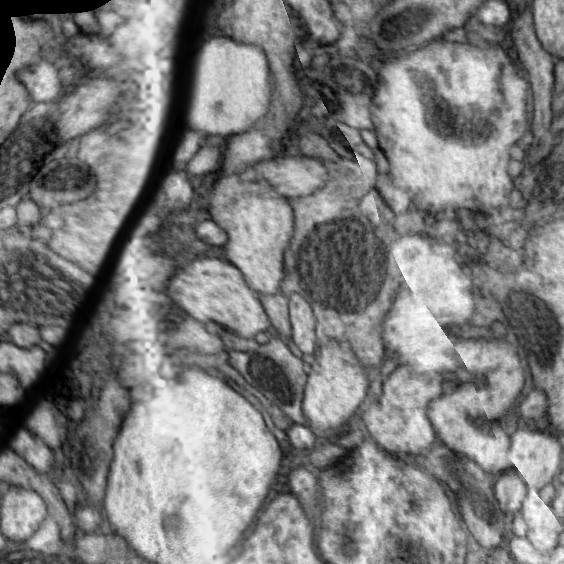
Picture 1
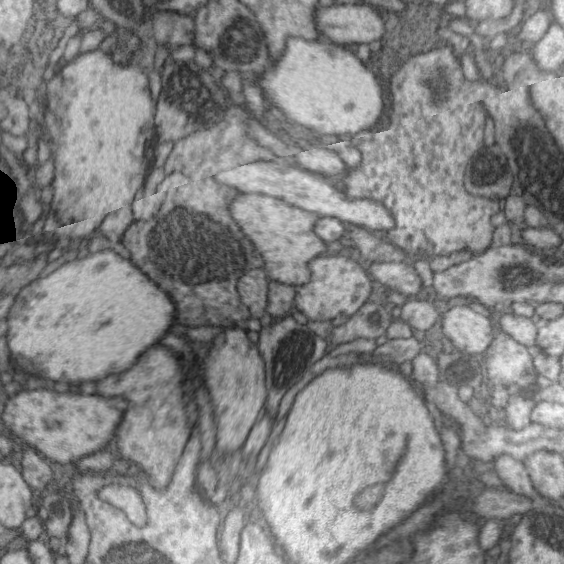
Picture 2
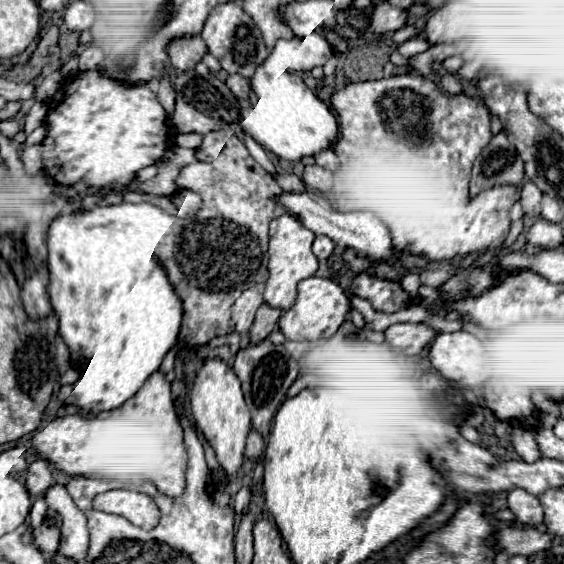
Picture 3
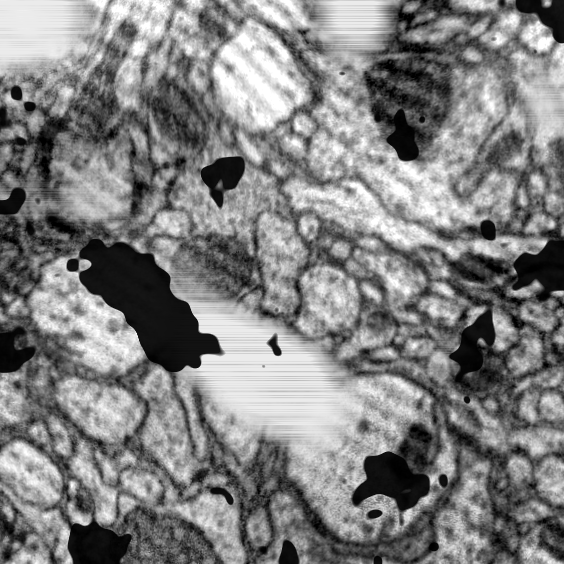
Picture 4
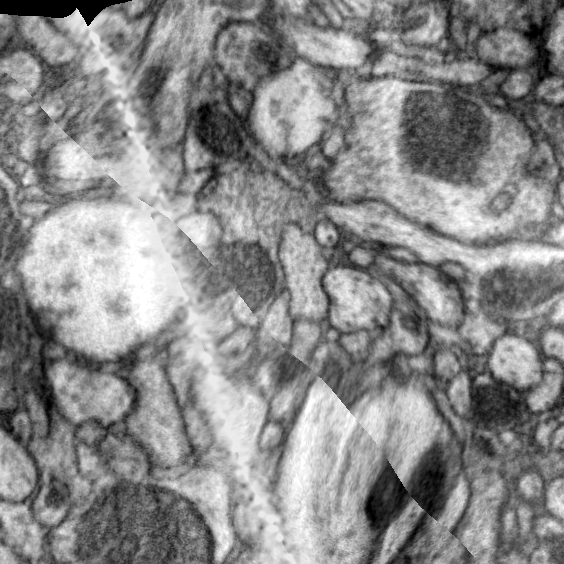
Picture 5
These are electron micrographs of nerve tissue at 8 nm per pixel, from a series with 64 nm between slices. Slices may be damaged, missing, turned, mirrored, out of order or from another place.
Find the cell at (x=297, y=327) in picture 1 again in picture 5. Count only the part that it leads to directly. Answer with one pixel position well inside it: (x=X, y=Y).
(x=275, y=323)

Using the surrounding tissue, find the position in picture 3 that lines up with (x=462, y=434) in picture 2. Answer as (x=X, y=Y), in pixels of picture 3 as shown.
(x=468, y=468)

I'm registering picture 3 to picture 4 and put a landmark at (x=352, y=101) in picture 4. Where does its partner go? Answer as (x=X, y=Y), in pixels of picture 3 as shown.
(x=362, y=131)

